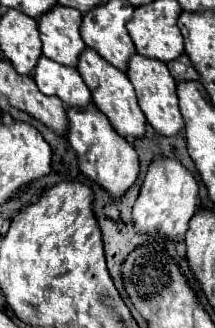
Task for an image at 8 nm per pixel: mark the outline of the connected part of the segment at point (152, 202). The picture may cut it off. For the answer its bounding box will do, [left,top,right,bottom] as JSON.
[132,156,198,240]

